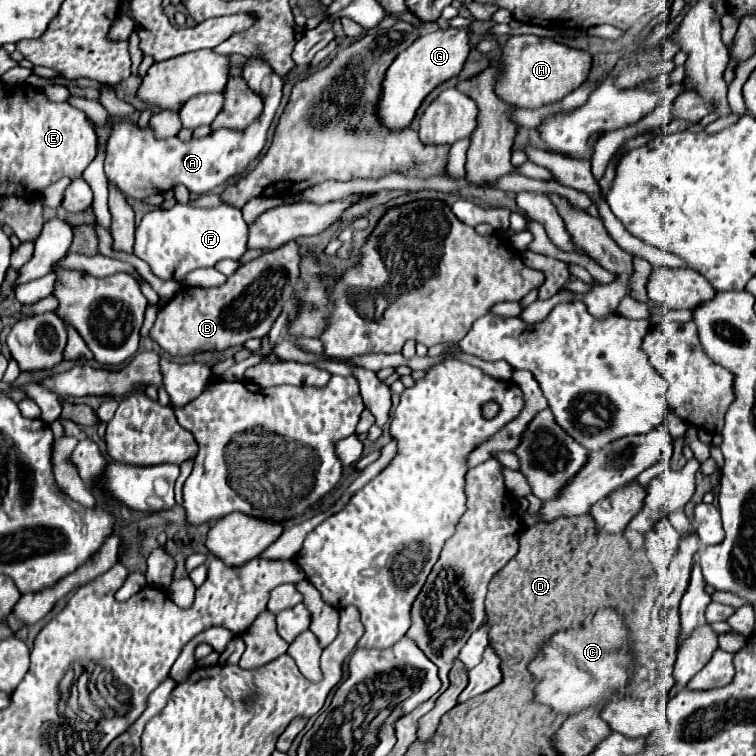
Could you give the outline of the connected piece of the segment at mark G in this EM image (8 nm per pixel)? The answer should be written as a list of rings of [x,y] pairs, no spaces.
[[[447,28],[447,30],[435,30],[431,34],[423,34],[419,40],[415,40],[407,50],[403,50],[395,62],[389,66],[387,76],[383,80],[383,94],[379,100],[377,116],[383,126],[389,130],[401,130],[411,124],[411,120],[417,114],[417,108],[425,100],[425,96],[439,86],[441,82],[455,78],[469,56],[469,32]]]

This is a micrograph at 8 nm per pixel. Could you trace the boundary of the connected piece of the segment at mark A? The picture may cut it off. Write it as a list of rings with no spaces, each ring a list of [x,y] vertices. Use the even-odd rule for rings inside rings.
[[[249,58],[243,68],[243,78],[263,98],[263,112],[255,120],[255,124],[247,126],[245,130],[237,132],[211,132],[205,138],[191,138],[189,142],[179,140],[177,136],[159,140],[155,138],[151,126],[139,128],[129,120],[113,122],[107,144],[105,144],[105,176],[113,182],[123,194],[131,198],[145,198],[149,194],[161,194],[175,184],[185,184],[193,194],[205,194],[215,186],[221,186],[231,176],[241,174],[263,150],[267,140],[267,130],[275,116],[275,110],[281,102],[281,88],[283,80],[277,76],[267,62]]]

